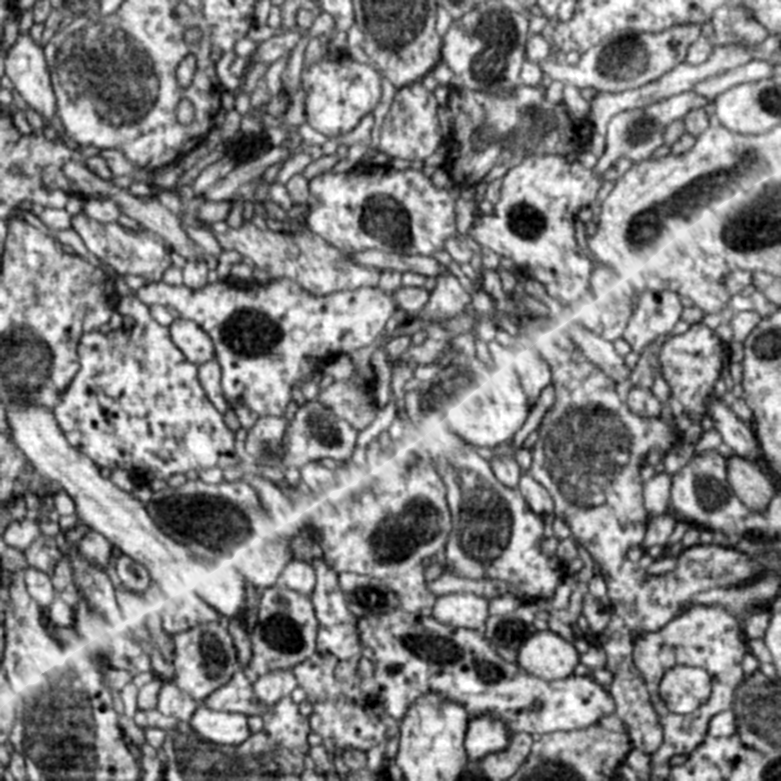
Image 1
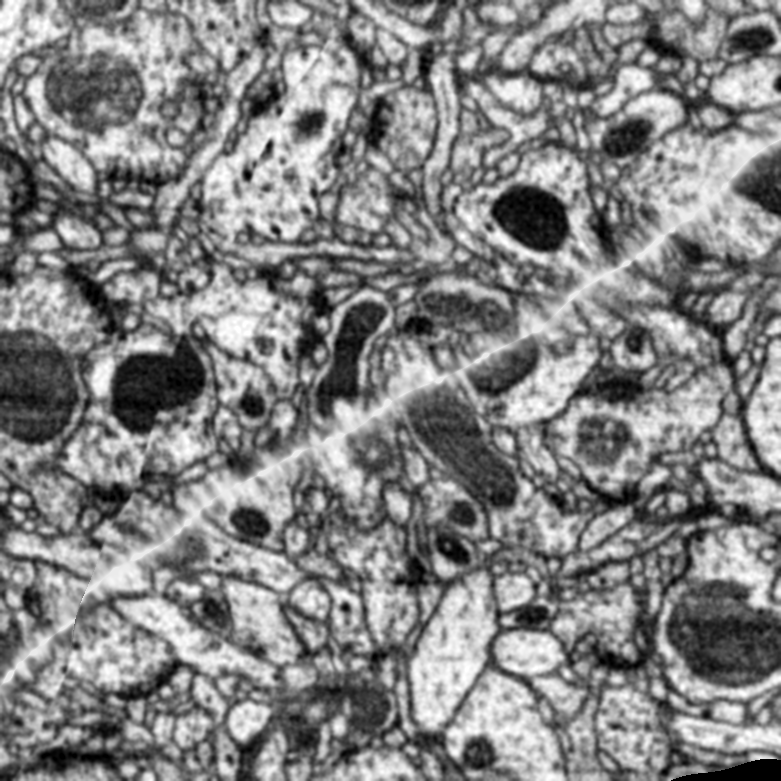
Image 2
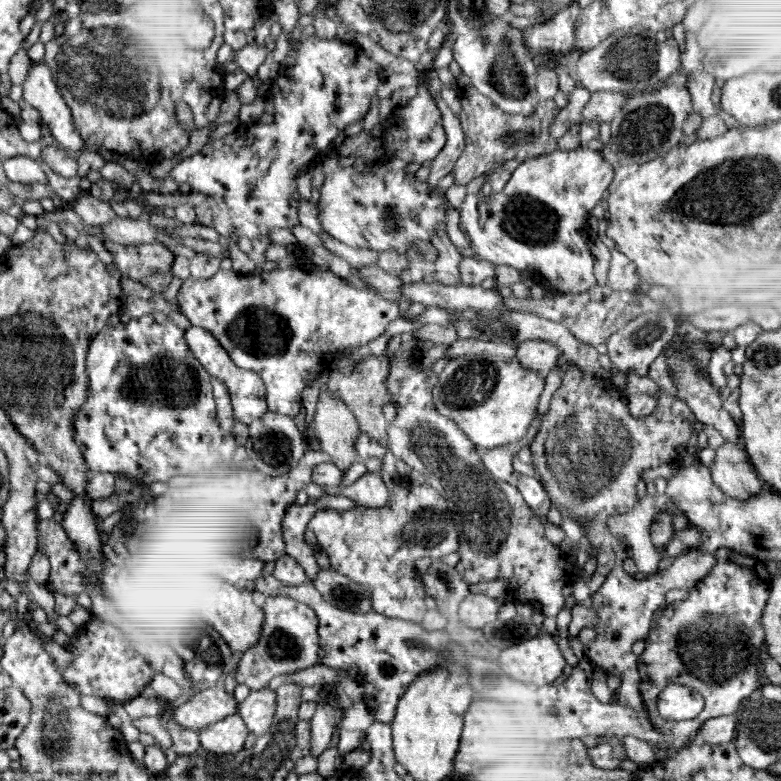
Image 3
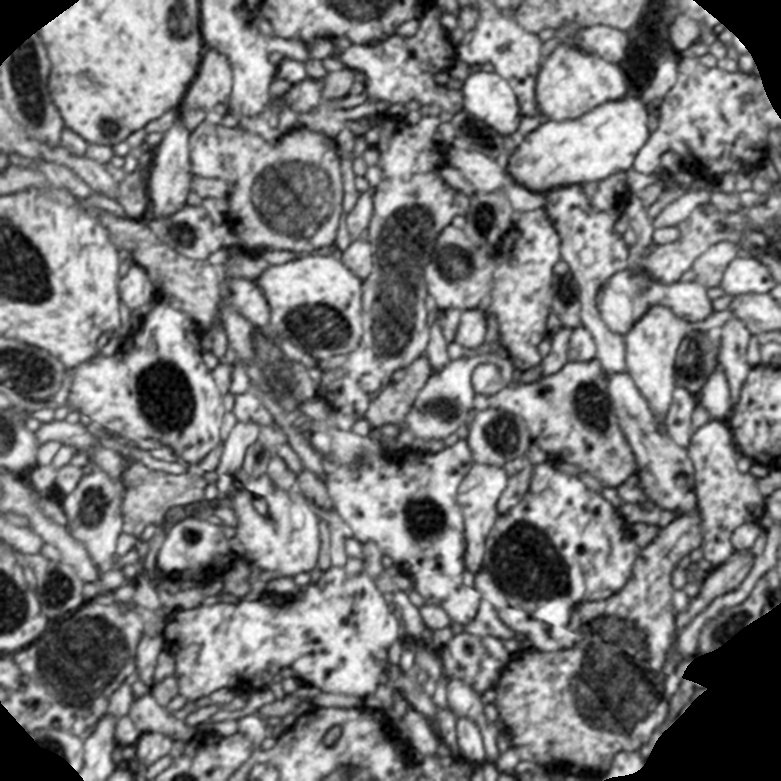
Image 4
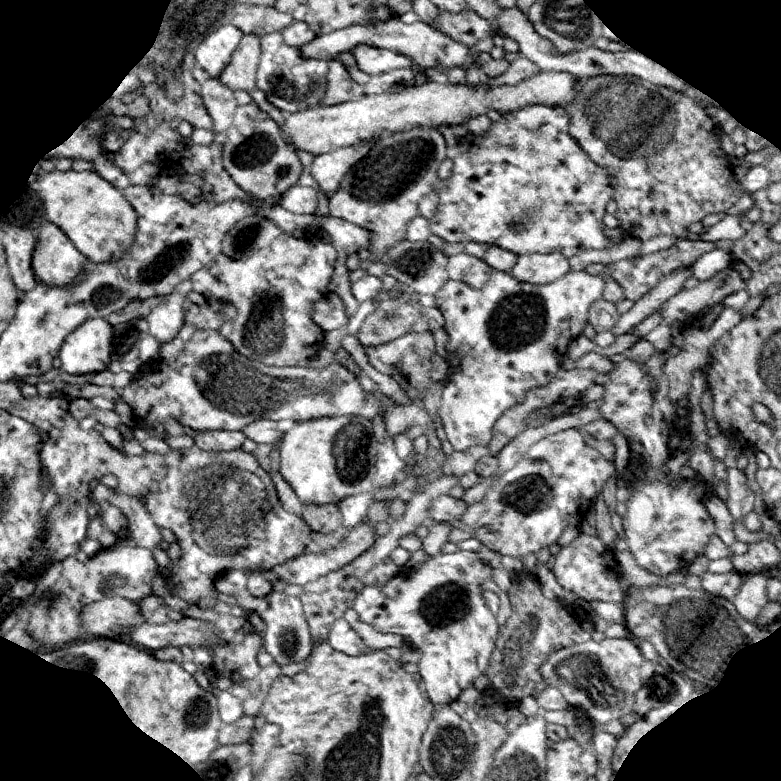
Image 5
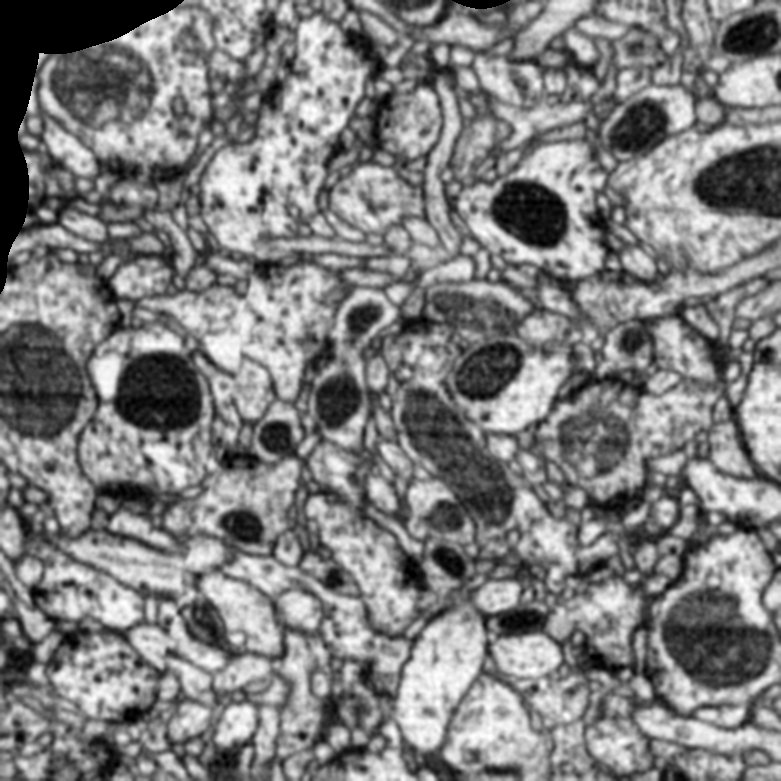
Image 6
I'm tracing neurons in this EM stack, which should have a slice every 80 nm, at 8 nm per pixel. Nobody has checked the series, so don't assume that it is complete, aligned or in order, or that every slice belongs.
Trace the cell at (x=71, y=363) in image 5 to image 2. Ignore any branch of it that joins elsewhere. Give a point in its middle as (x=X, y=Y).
(x=523, y=653)

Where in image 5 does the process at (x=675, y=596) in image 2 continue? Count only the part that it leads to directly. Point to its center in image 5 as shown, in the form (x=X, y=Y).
(x=0, y=499)

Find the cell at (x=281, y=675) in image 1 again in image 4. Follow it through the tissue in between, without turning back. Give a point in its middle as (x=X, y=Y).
(x=707, y=268)

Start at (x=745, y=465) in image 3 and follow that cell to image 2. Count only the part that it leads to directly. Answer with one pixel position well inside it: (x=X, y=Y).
(x=732, y=444)

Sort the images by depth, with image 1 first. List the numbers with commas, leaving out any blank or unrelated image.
1, 5, 3, 4, 6, 2

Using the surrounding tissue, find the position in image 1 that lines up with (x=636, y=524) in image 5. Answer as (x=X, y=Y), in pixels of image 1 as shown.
(x=345, y=118)

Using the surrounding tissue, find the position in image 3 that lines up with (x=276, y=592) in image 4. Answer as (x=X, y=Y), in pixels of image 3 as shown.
(x=326, y=166)

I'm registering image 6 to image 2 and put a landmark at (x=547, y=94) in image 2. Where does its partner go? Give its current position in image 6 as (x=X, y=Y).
(x=549, y=92)

